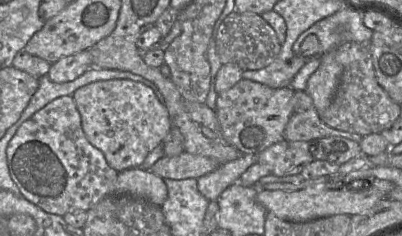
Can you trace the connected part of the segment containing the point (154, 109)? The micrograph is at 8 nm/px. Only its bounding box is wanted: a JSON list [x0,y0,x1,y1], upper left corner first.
[72,79,171,172]

